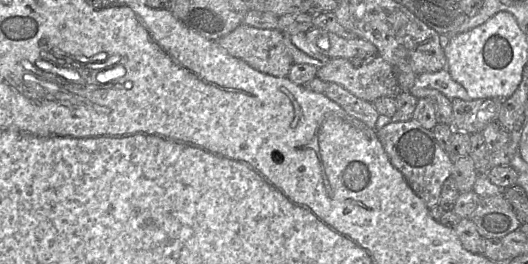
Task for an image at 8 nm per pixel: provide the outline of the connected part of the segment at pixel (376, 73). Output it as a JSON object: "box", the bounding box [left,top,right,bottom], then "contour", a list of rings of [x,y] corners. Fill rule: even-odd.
{"box":[317,56,401,103],"contour":[[[379,56],[360,67],[355,67],[347,59],[331,59],[325,66],[318,68],[317,78],[337,83],[370,103],[381,97],[396,98],[401,93],[396,68]]]}

